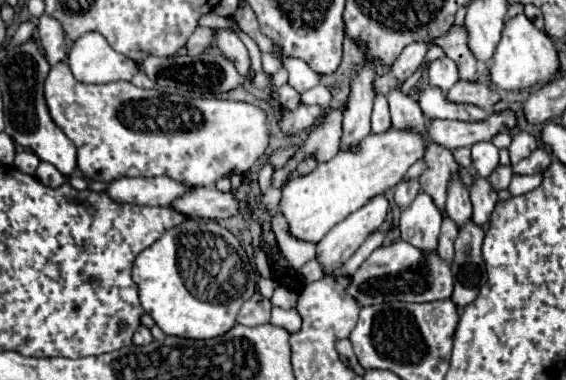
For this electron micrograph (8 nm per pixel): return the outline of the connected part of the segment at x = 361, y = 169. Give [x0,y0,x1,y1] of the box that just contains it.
[278,130,424,244]

